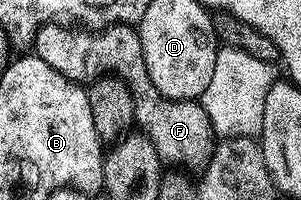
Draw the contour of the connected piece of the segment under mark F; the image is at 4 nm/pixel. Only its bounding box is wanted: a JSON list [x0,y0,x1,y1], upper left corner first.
[33,22,217,168]

